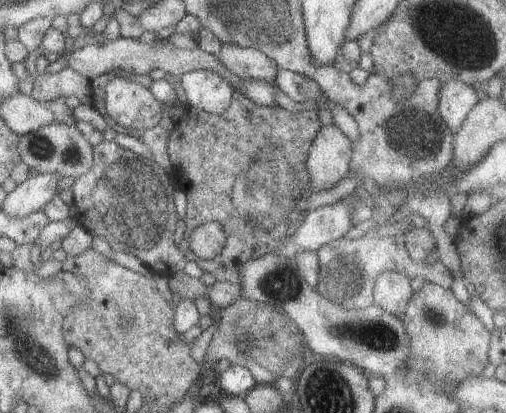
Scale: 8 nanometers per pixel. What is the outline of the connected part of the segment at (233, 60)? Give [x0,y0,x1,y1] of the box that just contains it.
[215,43,277,82]

